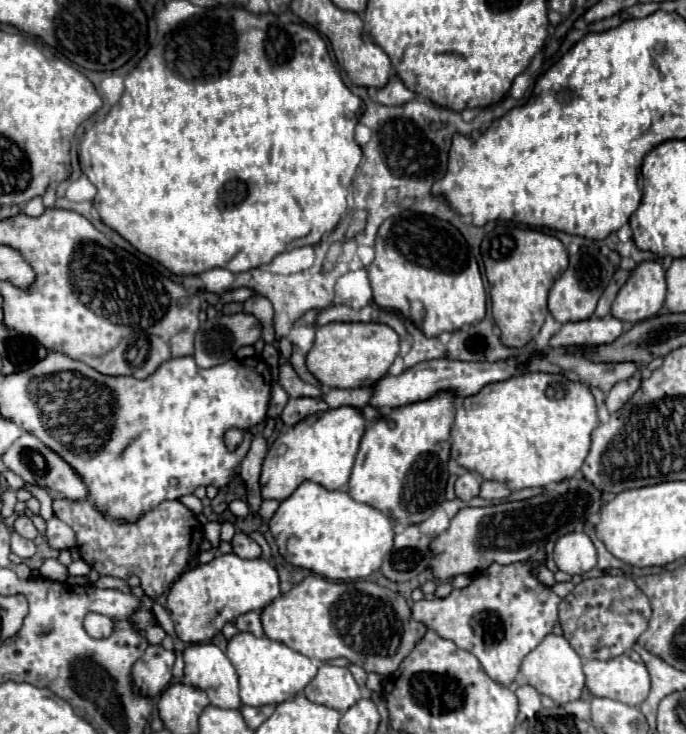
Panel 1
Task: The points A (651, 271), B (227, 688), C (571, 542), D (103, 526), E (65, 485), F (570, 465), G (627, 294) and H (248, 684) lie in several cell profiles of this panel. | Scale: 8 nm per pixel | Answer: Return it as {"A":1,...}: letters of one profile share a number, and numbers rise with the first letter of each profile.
{"A":1,"B":2,"C":3,"D":4,"E":5,"F":6,"G":1,"H":7}

